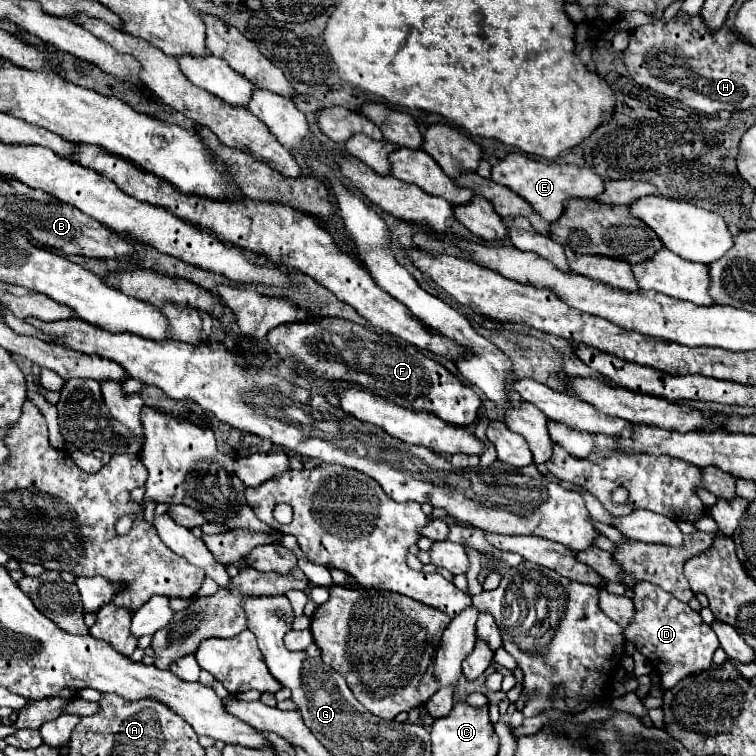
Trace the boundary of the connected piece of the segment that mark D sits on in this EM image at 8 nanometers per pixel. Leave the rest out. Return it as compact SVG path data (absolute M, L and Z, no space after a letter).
M638 583L634 587L634 607L636 617L624 633L626 639L632 641L642 655L646 655L652 669L660 673L660 691L668 691L682 677L700 673L712 665L712 655L720 647L718 637L714 637L710 625L706 625L700 613L692 611L688 603L678 601L674 595L658 589L658 585Z

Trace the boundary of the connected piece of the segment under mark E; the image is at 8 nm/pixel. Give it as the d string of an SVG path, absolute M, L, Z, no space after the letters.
M508 153L502 161L498 161L492 167L492 179L500 185L506 185L522 199L526 199L532 205L532 209L546 221L556 221L560 217L566 199L570 199L570 197L594 199L604 189L604 181L592 169L578 167L578 165L544 163L544 161L528 159L522 153Z

